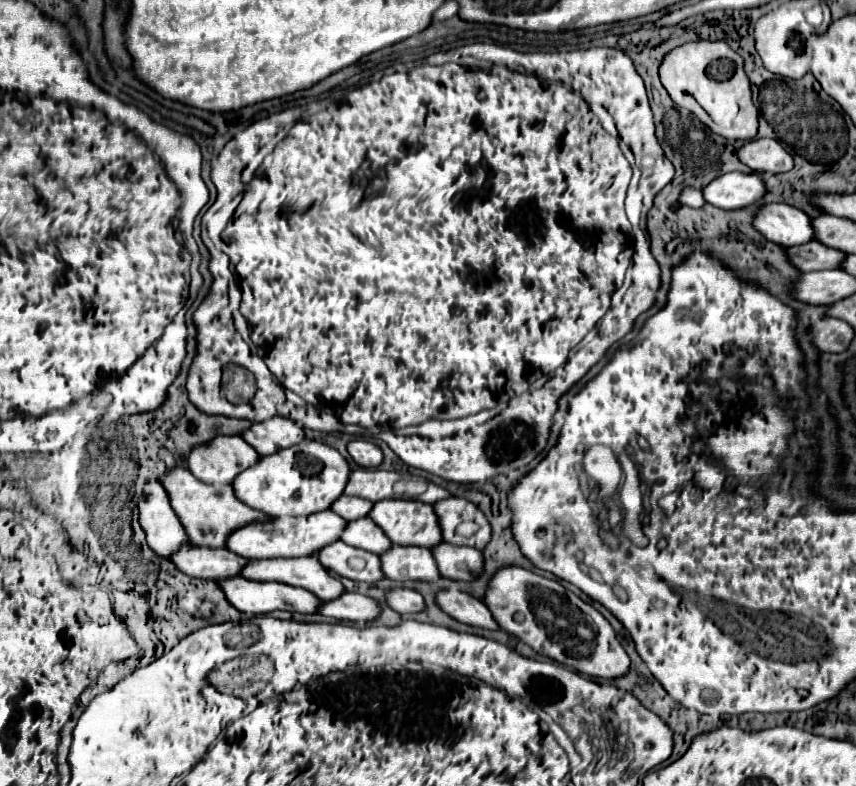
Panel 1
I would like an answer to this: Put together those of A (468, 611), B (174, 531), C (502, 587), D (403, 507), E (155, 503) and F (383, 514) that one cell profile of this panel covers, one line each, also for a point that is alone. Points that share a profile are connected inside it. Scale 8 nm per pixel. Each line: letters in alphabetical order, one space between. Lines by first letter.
A
B E
C
D F

